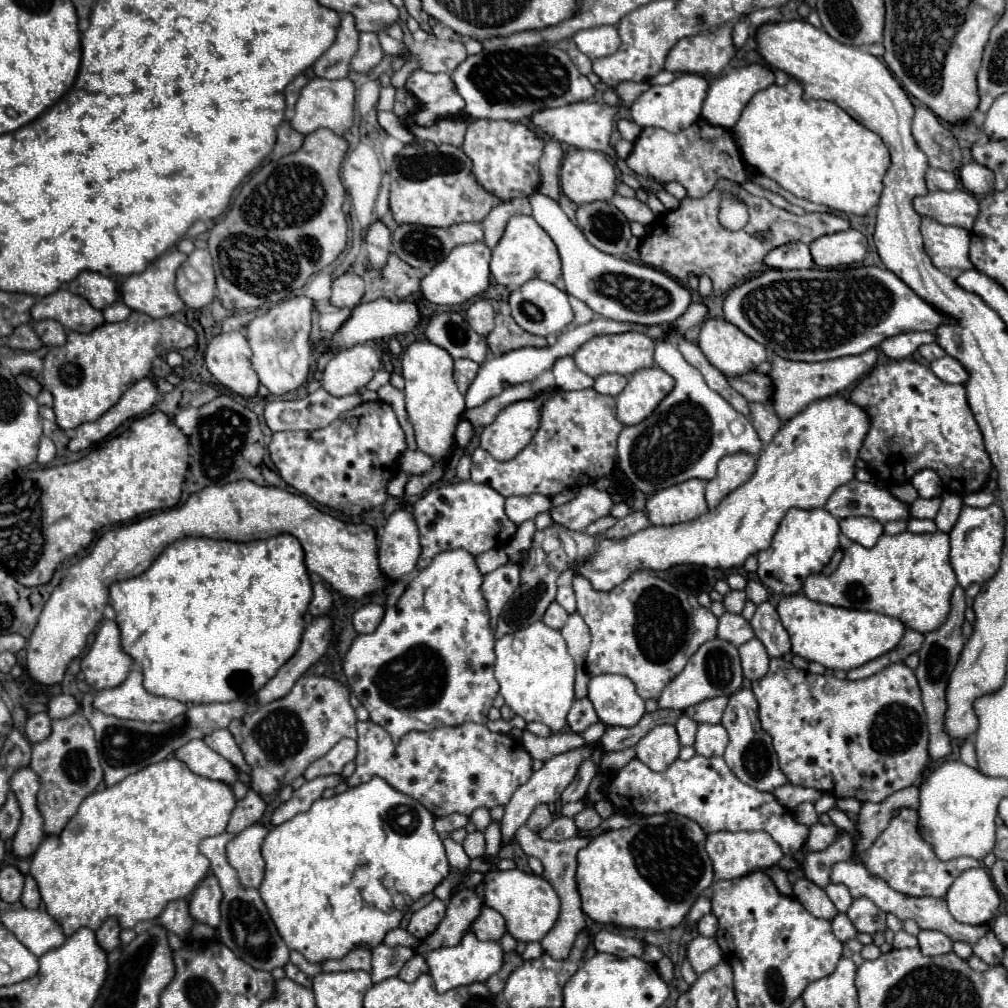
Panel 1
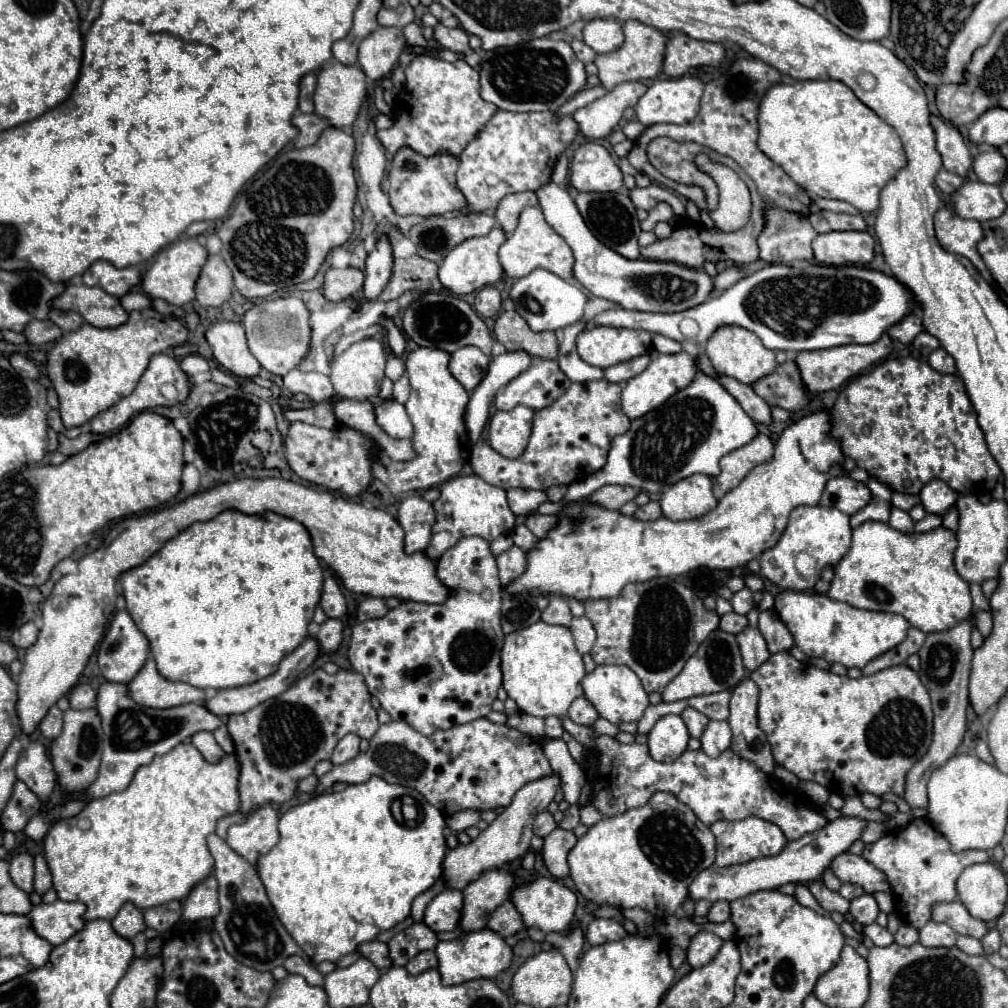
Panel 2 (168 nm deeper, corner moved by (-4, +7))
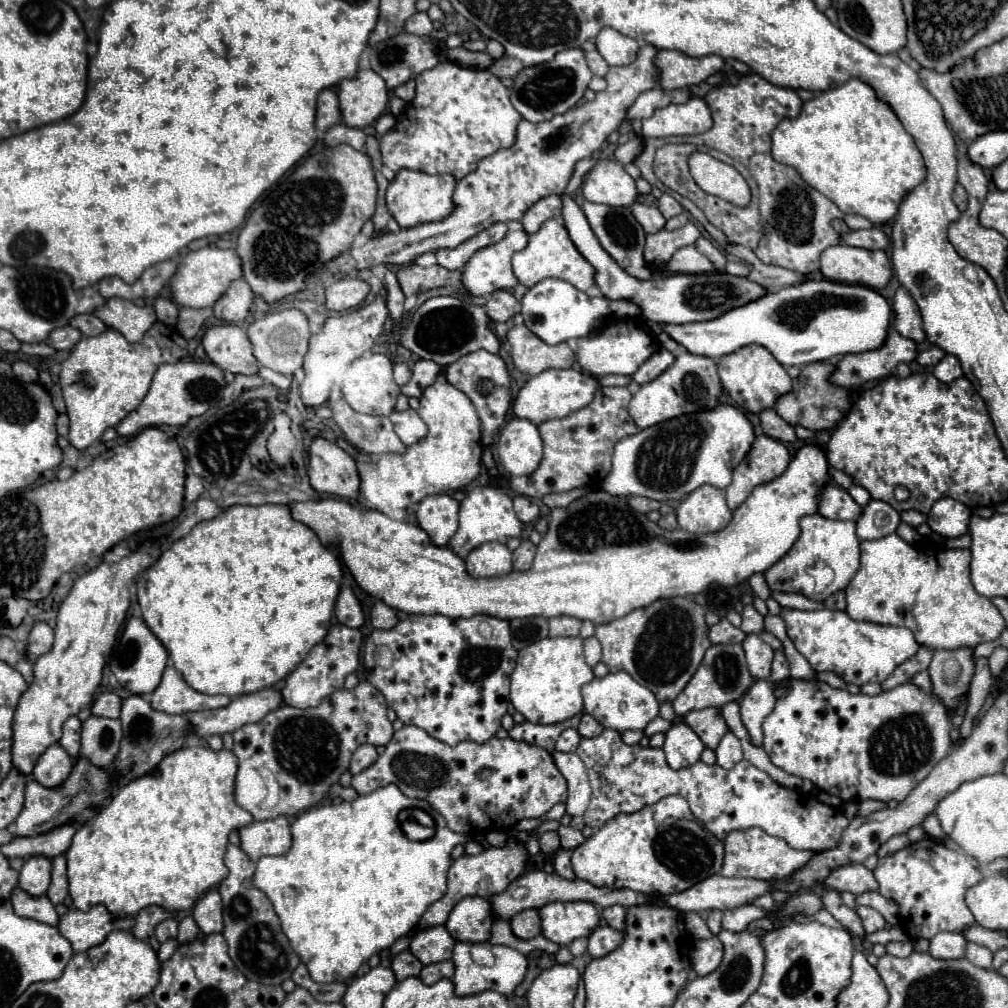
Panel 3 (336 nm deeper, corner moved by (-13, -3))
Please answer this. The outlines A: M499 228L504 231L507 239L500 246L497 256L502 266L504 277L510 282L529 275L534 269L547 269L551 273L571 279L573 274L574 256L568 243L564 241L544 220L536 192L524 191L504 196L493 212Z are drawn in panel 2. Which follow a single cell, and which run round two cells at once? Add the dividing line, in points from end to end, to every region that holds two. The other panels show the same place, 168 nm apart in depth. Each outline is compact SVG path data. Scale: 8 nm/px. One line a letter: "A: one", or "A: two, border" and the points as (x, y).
A: two, border (538, 206), (526, 206), (519, 213), (515, 228), (507, 236)

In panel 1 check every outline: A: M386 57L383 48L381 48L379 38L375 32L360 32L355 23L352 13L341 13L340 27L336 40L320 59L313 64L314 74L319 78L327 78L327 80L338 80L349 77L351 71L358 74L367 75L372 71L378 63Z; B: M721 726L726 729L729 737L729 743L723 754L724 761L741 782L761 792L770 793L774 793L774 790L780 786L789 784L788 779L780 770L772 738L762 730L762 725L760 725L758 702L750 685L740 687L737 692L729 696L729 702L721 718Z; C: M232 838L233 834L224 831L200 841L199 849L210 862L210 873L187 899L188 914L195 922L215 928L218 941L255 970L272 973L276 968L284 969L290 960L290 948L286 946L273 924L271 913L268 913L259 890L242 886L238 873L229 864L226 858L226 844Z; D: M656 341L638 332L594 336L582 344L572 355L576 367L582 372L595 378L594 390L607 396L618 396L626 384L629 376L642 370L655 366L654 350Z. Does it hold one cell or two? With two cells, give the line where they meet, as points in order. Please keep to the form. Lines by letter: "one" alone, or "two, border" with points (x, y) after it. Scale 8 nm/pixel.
A: two, border (361, 32), (358, 37), (357, 49), (350, 60), (351, 70)
B: one
C: two, border (210, 871), (217, 880), (217, 884), (222, 892), (219, 904), (220, 918), (216, 929)
D: two, border (628, 377), (621, 373), (606, 372), (595, 378)

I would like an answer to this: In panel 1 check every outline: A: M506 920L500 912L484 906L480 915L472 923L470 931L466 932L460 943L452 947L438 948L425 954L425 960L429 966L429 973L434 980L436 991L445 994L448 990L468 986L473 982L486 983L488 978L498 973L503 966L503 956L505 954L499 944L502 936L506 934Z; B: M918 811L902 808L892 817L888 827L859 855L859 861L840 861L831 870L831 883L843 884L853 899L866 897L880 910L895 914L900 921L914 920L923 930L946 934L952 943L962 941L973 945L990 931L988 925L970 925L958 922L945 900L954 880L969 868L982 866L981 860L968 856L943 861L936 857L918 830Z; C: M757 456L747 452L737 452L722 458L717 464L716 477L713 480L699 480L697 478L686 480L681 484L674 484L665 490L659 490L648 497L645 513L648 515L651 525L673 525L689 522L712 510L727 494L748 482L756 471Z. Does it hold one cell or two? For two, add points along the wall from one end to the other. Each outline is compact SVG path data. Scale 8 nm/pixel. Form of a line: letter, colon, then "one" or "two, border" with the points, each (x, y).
A: two, border (468, 931), (471, 931), (479, 939), (498, 942)
B: two, border (859, 860), (872, 873), (900, 893), (910, 896), (933, 896), (944, 899)
C: two, border (705, 481), (704, 498), (708, 508)

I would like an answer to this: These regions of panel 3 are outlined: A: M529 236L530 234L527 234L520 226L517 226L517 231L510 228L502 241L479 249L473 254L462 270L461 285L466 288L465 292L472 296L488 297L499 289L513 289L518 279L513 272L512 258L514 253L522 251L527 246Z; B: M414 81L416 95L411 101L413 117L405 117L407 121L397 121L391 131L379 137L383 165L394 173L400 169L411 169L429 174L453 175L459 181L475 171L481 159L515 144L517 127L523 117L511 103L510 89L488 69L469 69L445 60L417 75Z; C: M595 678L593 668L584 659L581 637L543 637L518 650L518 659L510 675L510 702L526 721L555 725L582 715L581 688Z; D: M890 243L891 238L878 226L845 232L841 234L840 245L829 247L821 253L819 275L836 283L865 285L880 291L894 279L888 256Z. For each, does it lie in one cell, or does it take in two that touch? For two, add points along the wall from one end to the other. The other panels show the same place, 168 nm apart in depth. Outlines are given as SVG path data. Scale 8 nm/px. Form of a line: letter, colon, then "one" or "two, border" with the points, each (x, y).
A: one
B: one
C: one
D: two, border (840, 244), (849, 244), (870, 250), (885, 249), (887, 251)

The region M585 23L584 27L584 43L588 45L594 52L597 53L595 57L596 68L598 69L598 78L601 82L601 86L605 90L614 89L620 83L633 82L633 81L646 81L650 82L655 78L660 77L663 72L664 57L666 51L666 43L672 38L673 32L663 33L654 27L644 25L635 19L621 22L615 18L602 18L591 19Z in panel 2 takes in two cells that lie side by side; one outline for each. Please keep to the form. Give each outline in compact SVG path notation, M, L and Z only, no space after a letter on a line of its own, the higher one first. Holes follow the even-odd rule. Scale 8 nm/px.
M615 18L591 19L585 23L584 43L597 54L610 53L624 43L623 22Z
M635 19L623 22L623 32L625 35L624 43L620 48L610 51L610 53L597 54L595 57L598 78L601 86L605 90L614 89L620 83L633 81L650 82L660 77L663 72L666 43L672 38L673 32L663 33L654 27L644 25Z

